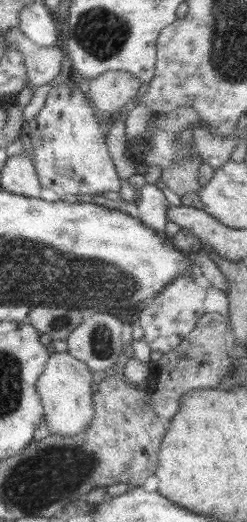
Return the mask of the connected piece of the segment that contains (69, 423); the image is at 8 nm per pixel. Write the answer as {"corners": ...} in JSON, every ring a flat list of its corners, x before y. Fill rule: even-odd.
{"corners":[[52,352,44,366,44,371,36,382,36,391,40,396,43,417,50,430,50,435,71,436,84,431,94,419,95,409,93,392,95,382,93,371,79,359,68,352]]}

